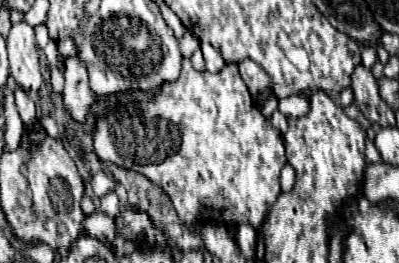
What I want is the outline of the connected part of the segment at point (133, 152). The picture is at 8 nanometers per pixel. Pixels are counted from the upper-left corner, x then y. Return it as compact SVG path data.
M184 60L180 78L176 82L164 84L154 100L118 106L118 110L96 122L94 150L100 160L148 176L148 180L164 188L172 200L174 210L178 212L178 218L188 226L194 222L250 224L256 230L262 226L270 206L280 194L280 170L286 164L284 140L282 134L270 124L268 118L262 116L260 108L254 104L244 80L240 78L238 64L226 64L220 72L210 74L196 72L190 60Z

